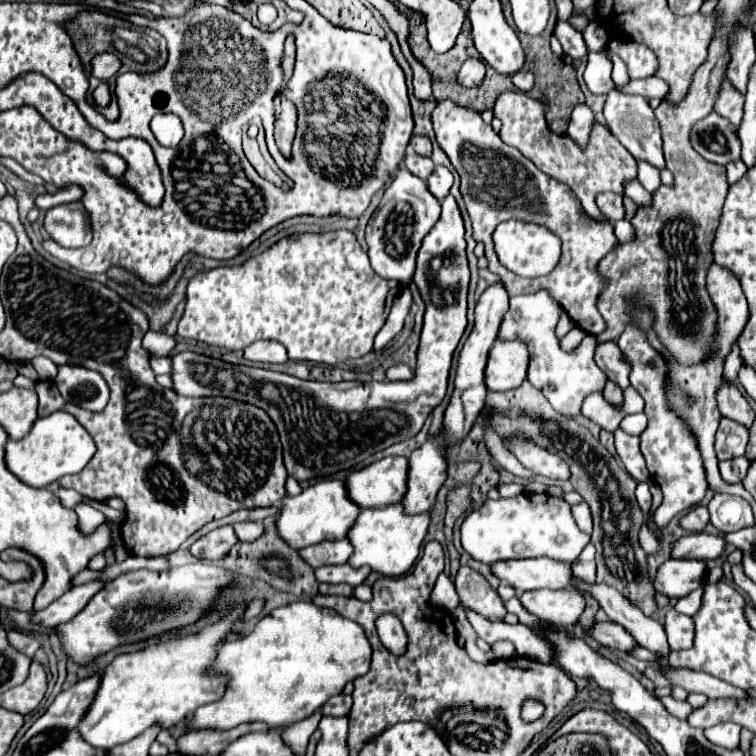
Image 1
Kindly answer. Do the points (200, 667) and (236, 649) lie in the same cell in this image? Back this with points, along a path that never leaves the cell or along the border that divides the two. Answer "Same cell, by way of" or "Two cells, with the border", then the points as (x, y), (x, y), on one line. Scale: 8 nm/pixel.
Two cells, with the border (186, 721), (192, 718), (201, 706), (219, 701), (226, 692), (229, 675), (214, 671), (213, 668), (220, 647), (225, 643)

